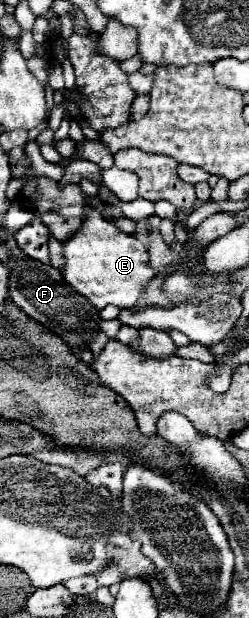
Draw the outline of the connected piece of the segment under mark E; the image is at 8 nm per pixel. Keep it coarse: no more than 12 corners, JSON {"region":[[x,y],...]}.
{"region":[[93,206],[63,242],[65,282],[131,308],[155,276],[145,244]]}

